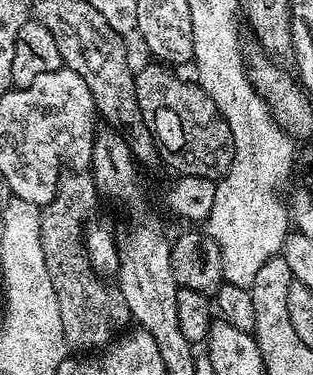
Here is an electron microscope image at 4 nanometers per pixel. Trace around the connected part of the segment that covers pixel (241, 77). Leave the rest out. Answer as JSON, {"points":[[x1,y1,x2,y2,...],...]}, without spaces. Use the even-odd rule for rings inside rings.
{"points":[[243,32,237,35,196,35,192,33,194,42,193,66,198,66,197,82,212,97,212,101,218,104,220,113,228,121,228,129,232,129,232,141,234,142,234,156,228,173,217,180,214,185,212,197,212,209,204,221,205,234,220,245,220,257,222,258,222,277,231,287,249,288,252,281,256,281,256,273,260,271,264,261,275,258,281,252,286,236,292,230,292,224,288,218,288,211,274,200,274,186,281,179,286,178,294,167,295,140,283,131,281,125,274,120,268,105,258,91,250,83,248,59,242,56]]}

